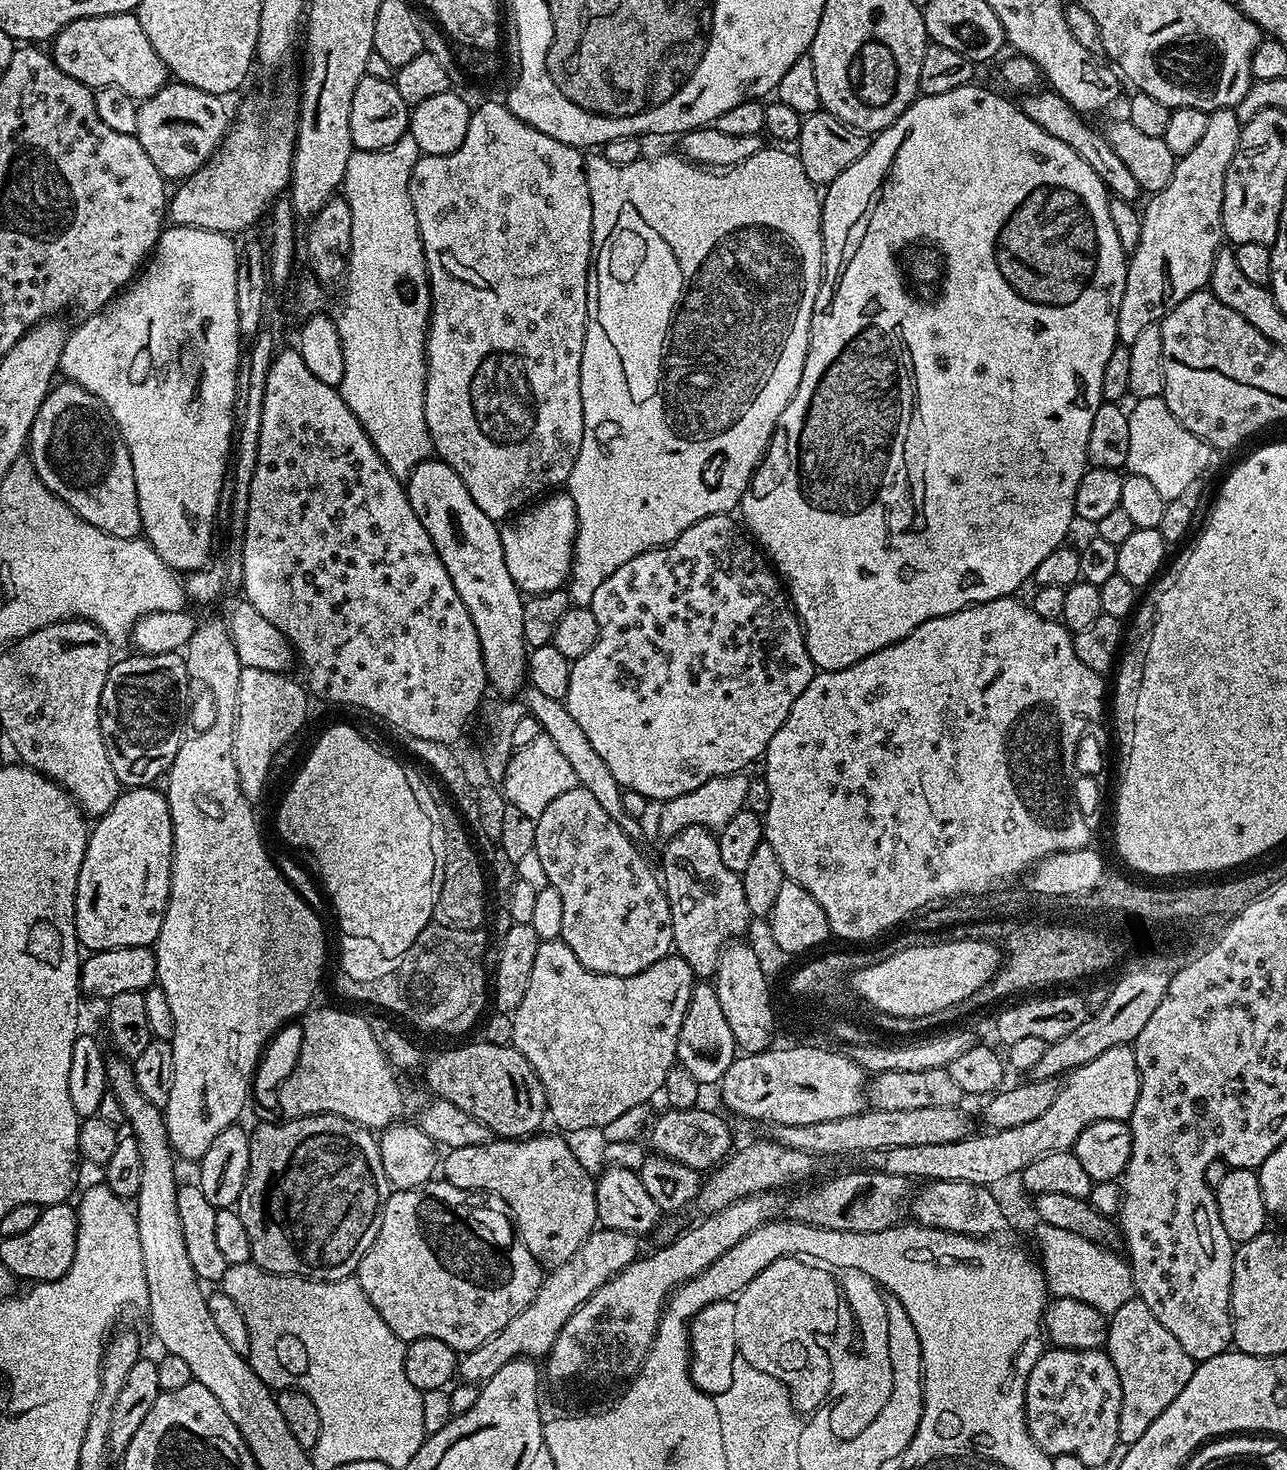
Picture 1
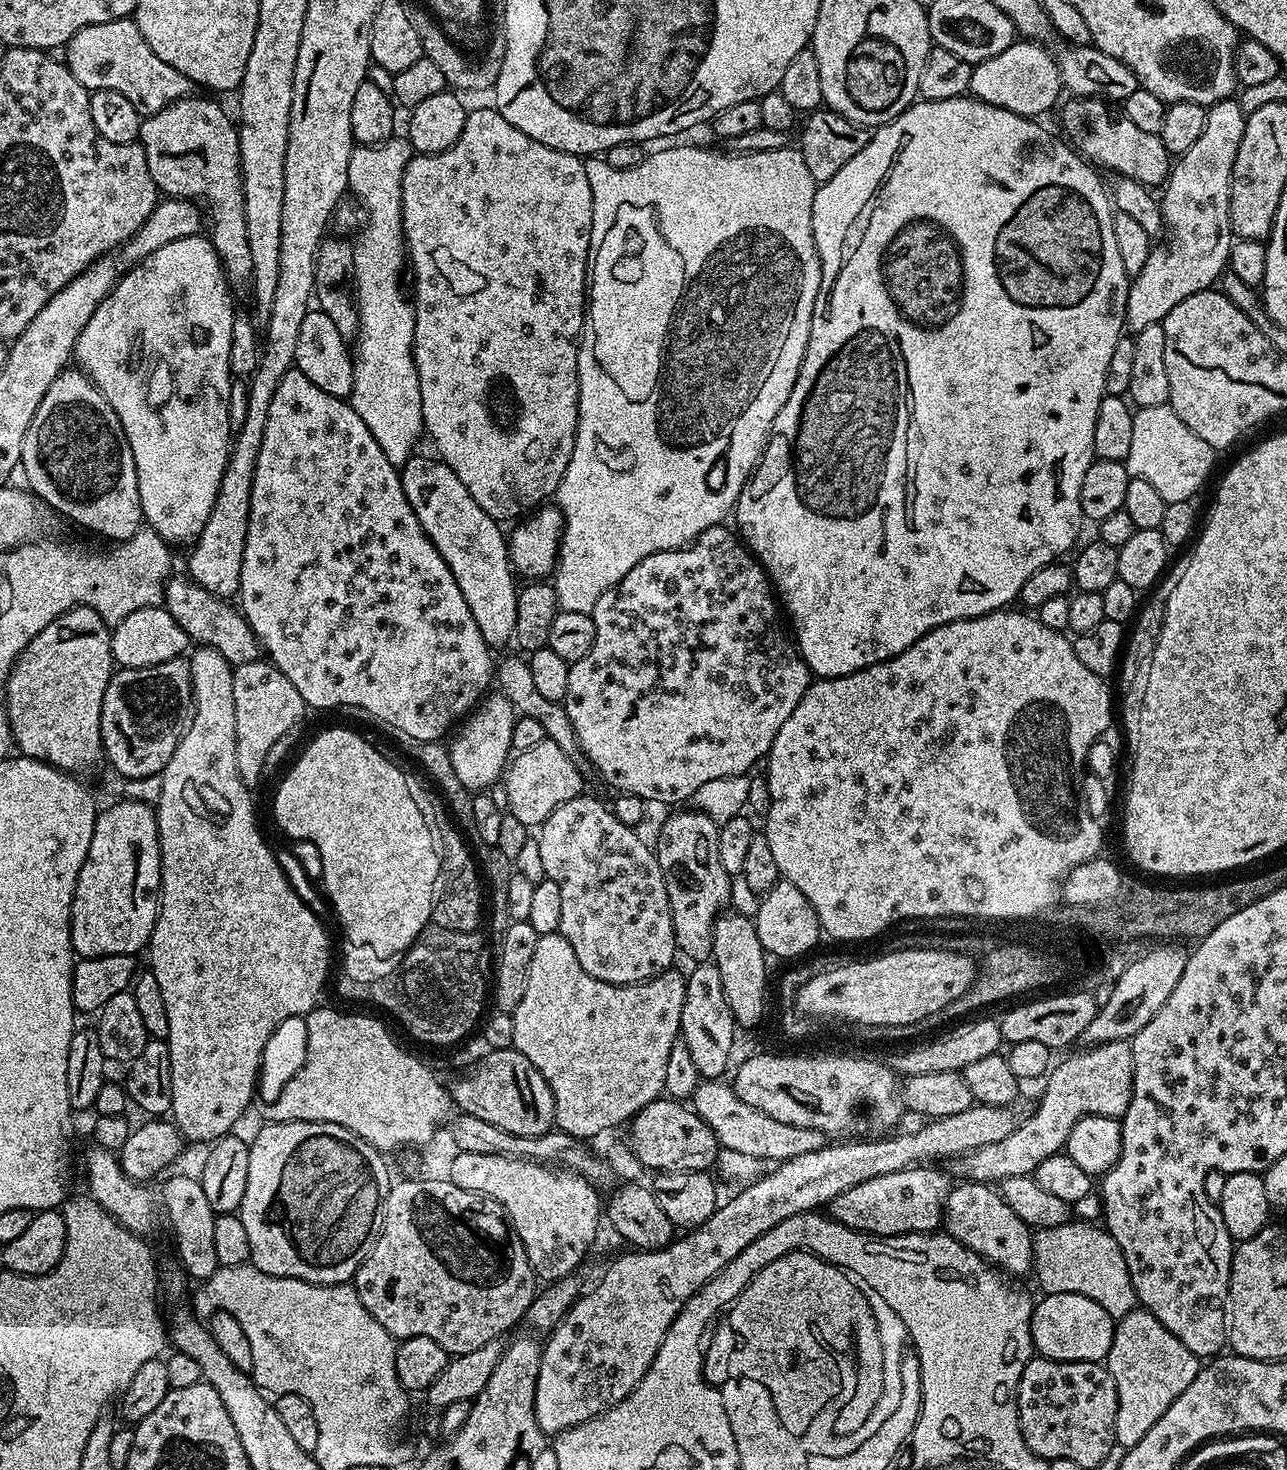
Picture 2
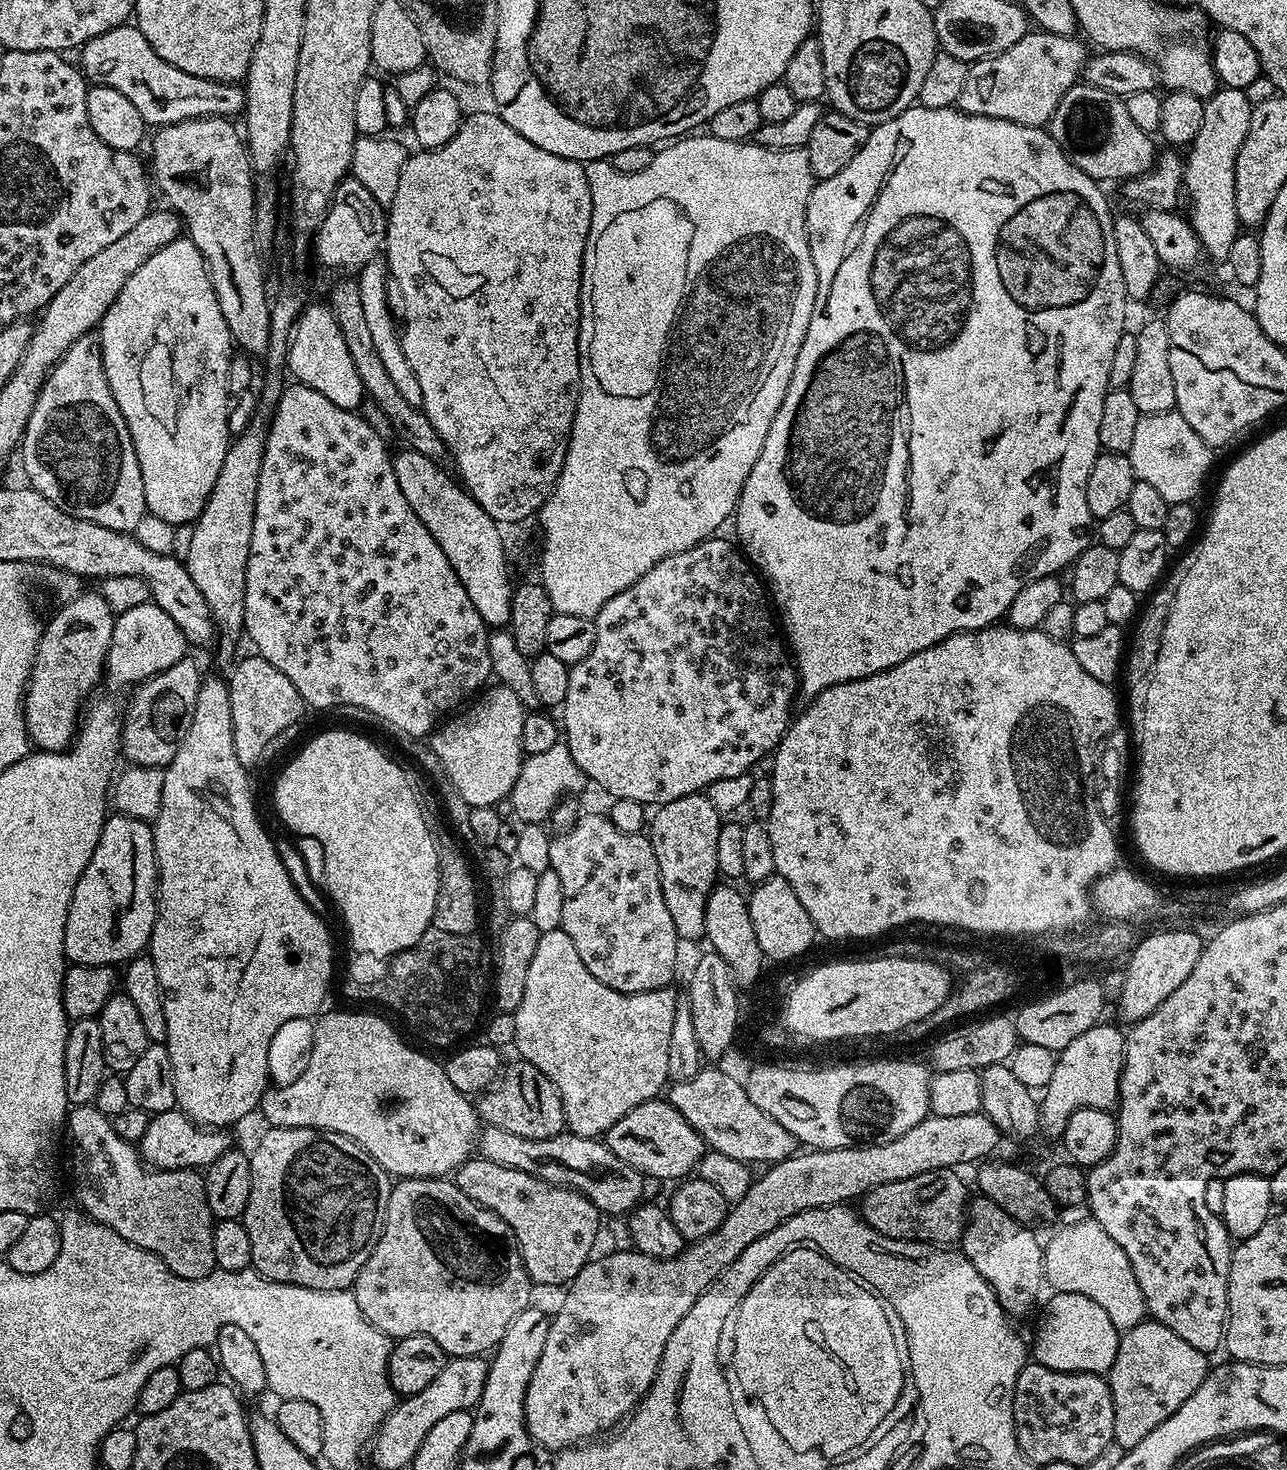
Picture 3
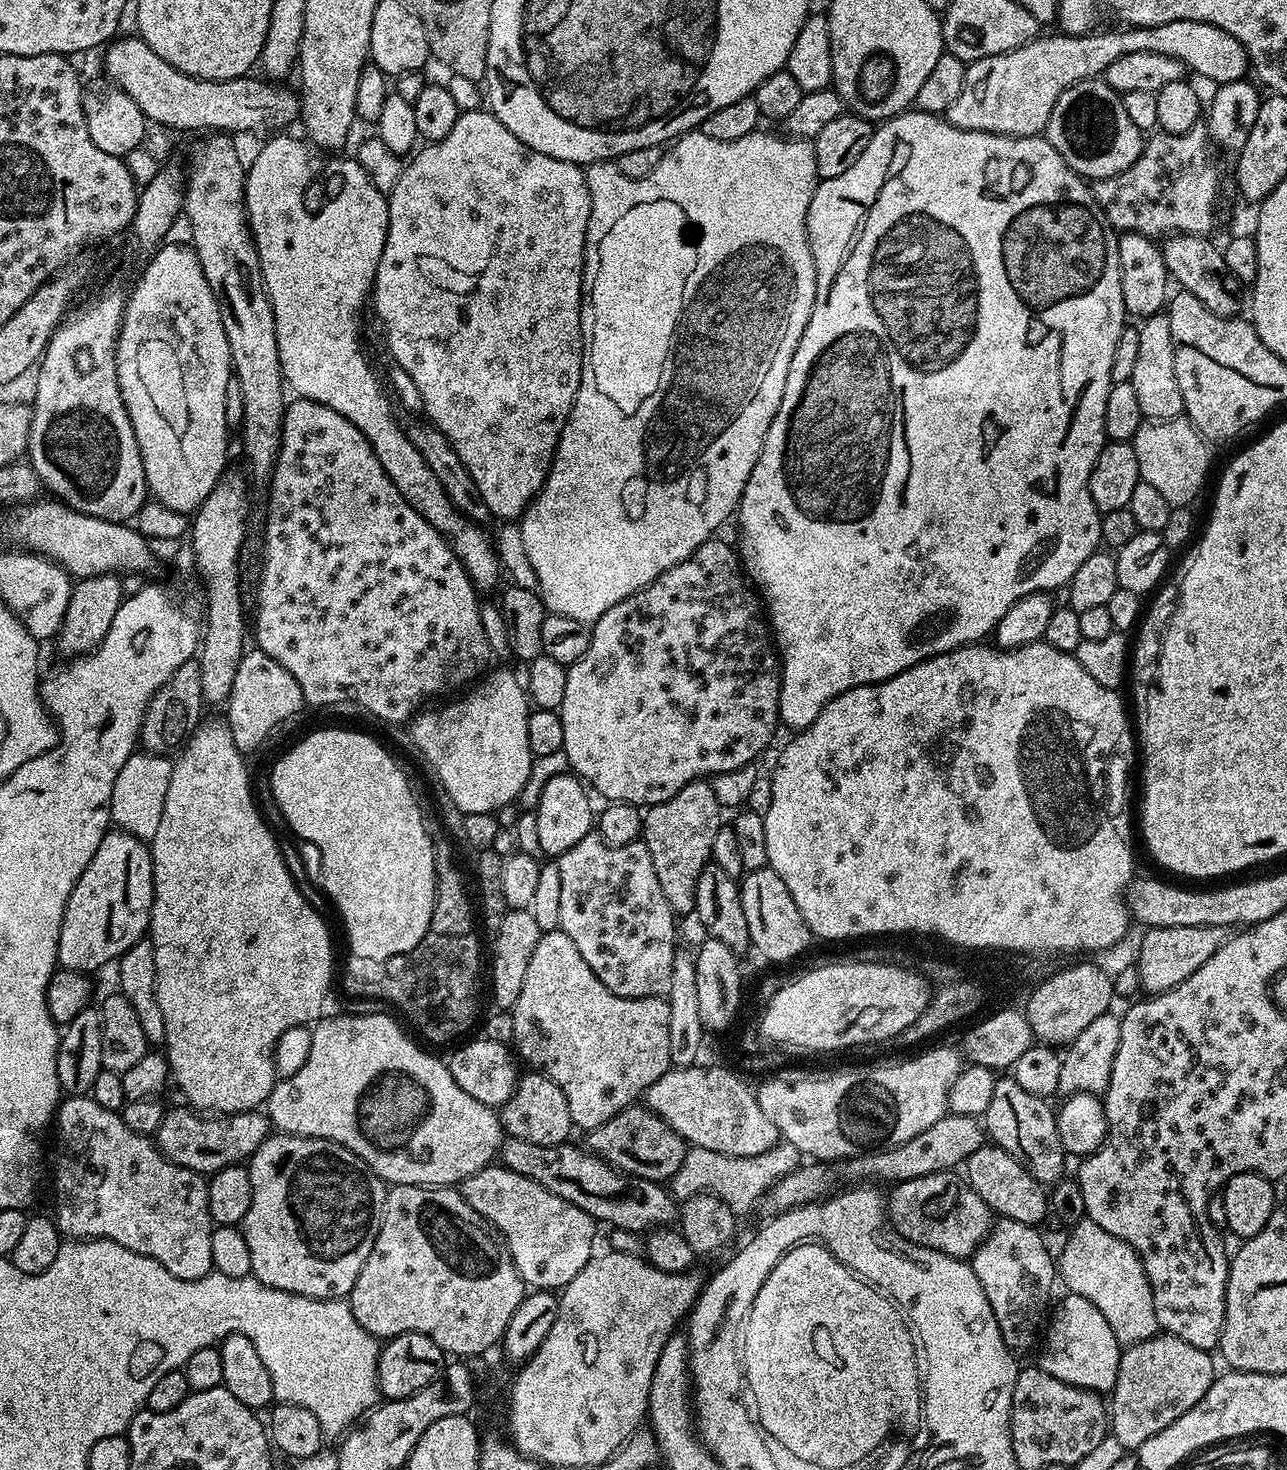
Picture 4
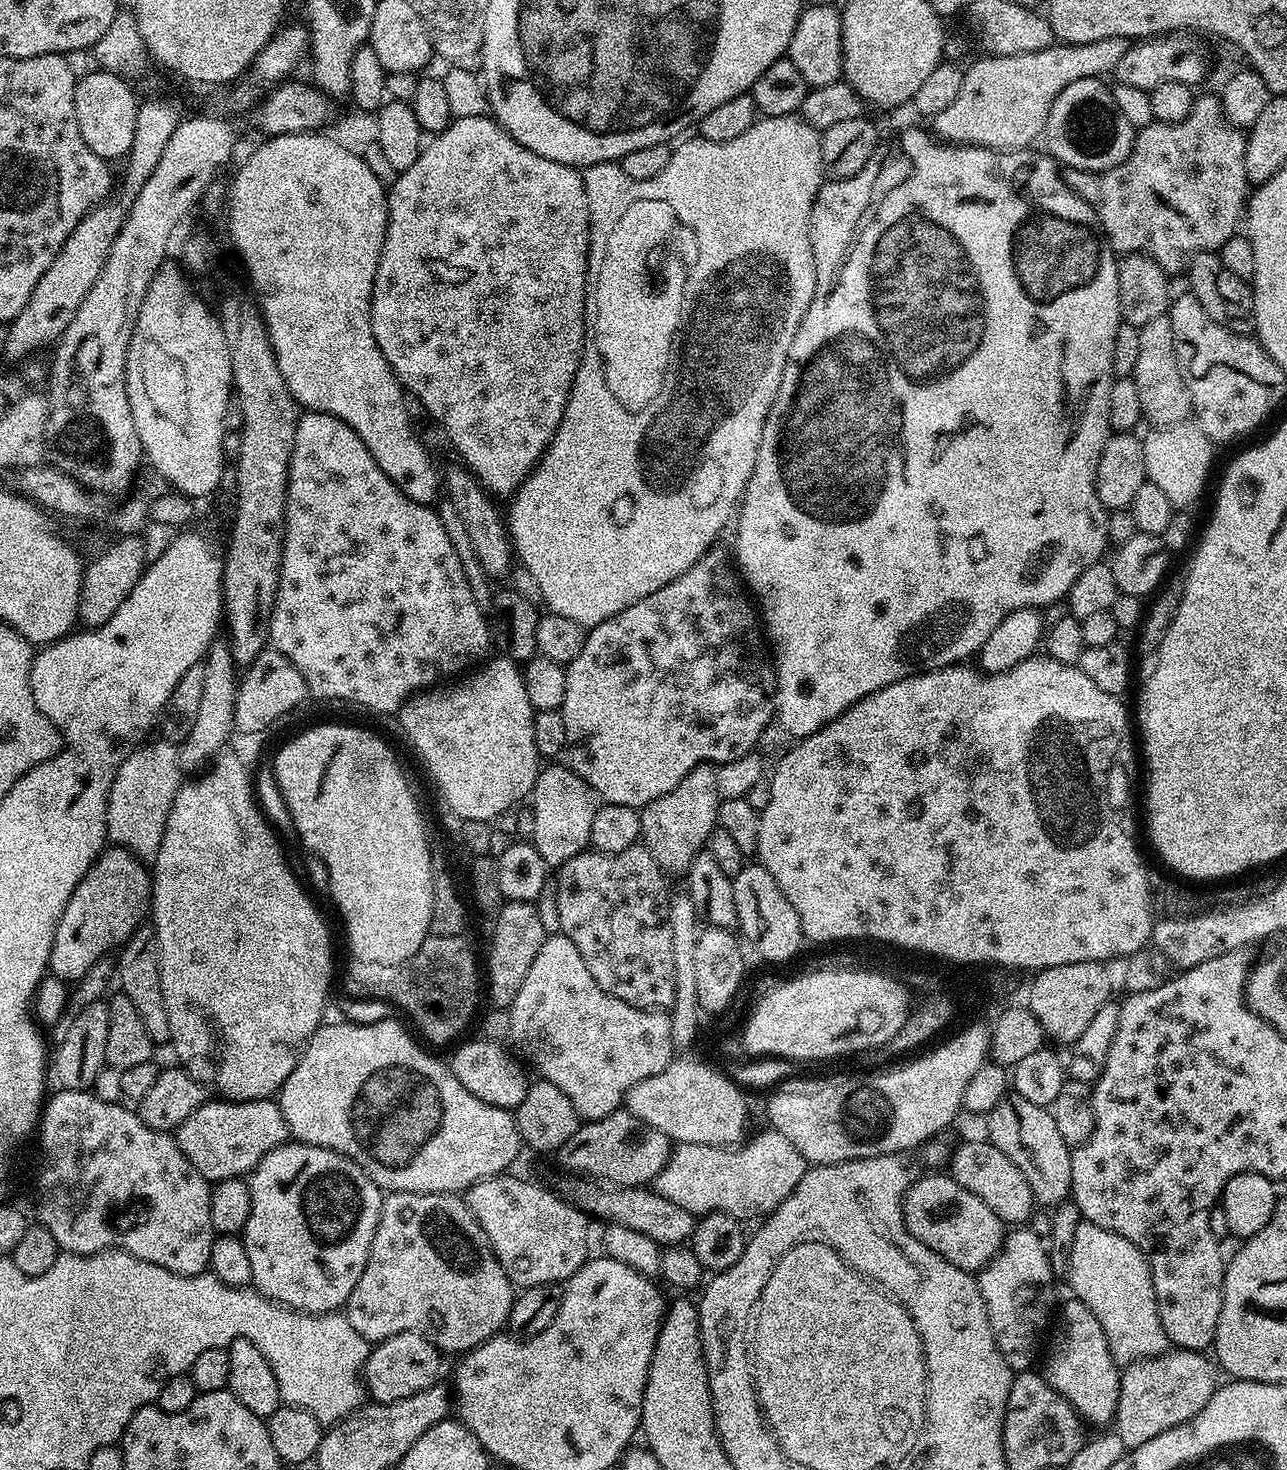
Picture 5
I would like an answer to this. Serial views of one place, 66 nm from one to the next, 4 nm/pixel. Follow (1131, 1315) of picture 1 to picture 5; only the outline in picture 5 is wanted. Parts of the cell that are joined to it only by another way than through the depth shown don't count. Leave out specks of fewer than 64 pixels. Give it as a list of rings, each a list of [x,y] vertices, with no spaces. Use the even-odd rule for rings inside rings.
[[[1176,1348],[1163,1352],[1160,1356],[1135,1360],[1120,1372],[1114,1430],[1118,1438],[1122,1438],[1125,1449],[1142,1446],[1150,1442],[1150,1438],[1158,1438],[1158,1434],[1192,1420],[1198,1410],[1202,1410],[1206,1402],[1210,1402],[1218,1387],[1218,1368],[1206,1357],[1204,1352]]]

